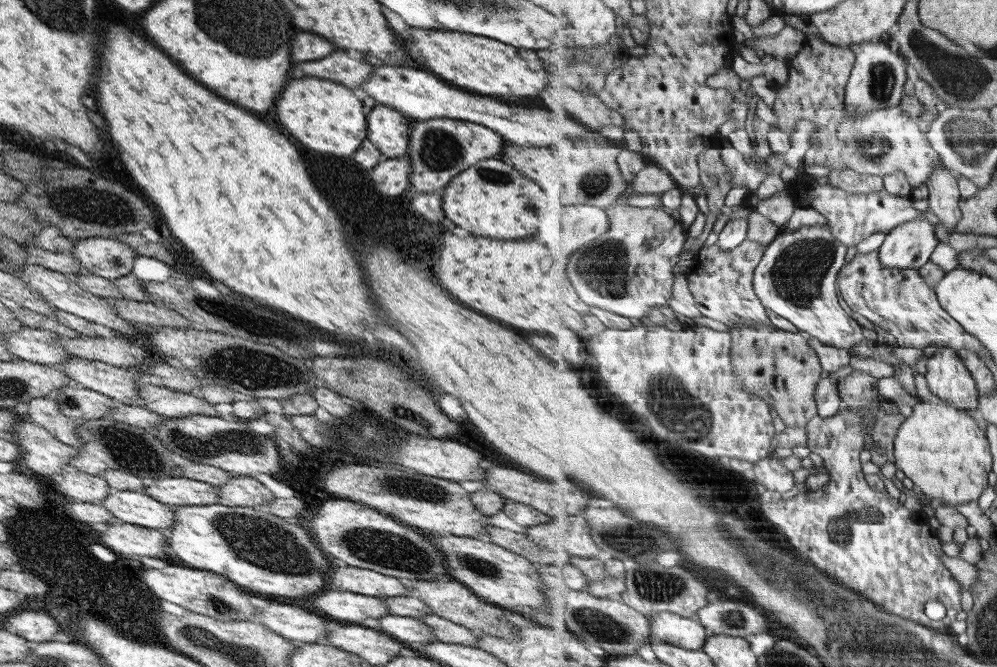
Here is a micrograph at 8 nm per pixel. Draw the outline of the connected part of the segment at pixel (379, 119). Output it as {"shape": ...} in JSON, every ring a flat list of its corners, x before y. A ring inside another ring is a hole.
{"shape":[[374,105,367,113,367,139,384,158,405,158,410,120,391,107]]}

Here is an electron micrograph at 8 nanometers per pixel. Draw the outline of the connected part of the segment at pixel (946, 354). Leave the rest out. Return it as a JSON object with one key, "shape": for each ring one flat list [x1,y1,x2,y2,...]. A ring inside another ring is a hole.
{"shape":[[940,347,940,349,928,356,928,370,925,375,930,392,949,405,958,409,975,410,980,403,981,394,978,389,978,382,974,375,967,369,966,363,959,357,954,348]]}

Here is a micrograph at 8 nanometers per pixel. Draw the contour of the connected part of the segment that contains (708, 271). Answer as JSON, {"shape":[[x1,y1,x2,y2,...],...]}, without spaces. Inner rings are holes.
{"shape":[[747,238,733,250,723,250,716,242,697,252,687,275,691,293,703,316,723,323,728,328,737,328,739,324,771,324,767,309,754,290,754,274,767,247]]}

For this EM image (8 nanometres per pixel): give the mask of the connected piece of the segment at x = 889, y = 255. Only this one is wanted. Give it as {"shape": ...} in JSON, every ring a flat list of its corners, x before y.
{"shape":[[920,216,894,228,877,251,887,268,920,269,931,260,939,244,932,222]]}

